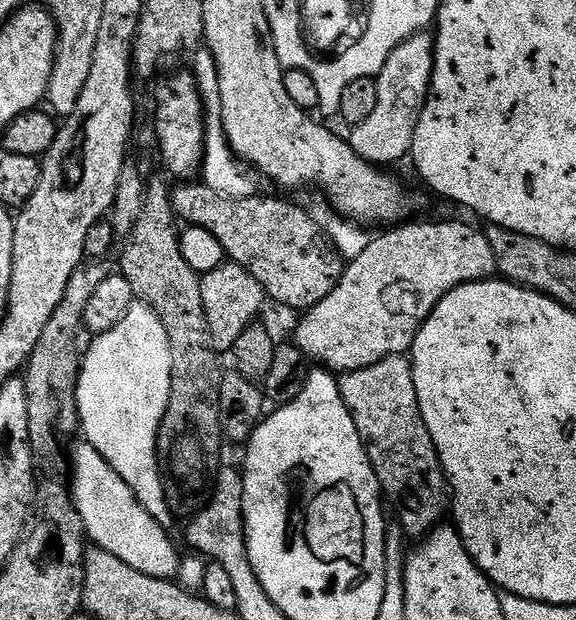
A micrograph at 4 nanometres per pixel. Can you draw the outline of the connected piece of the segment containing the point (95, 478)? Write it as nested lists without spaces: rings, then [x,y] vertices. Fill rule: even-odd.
[[[78,442],[71,455],[71,494],[73,504],[81,518],[81,526],[90,540],[93,539],[100,550],[119,557],[131,569],[147,573],[156,579],[172,580],[179,571],[179,554],[169,540],[169,531],[143,509],[143,505],[131,493],[125,481],[109,465],[90,443]]]

